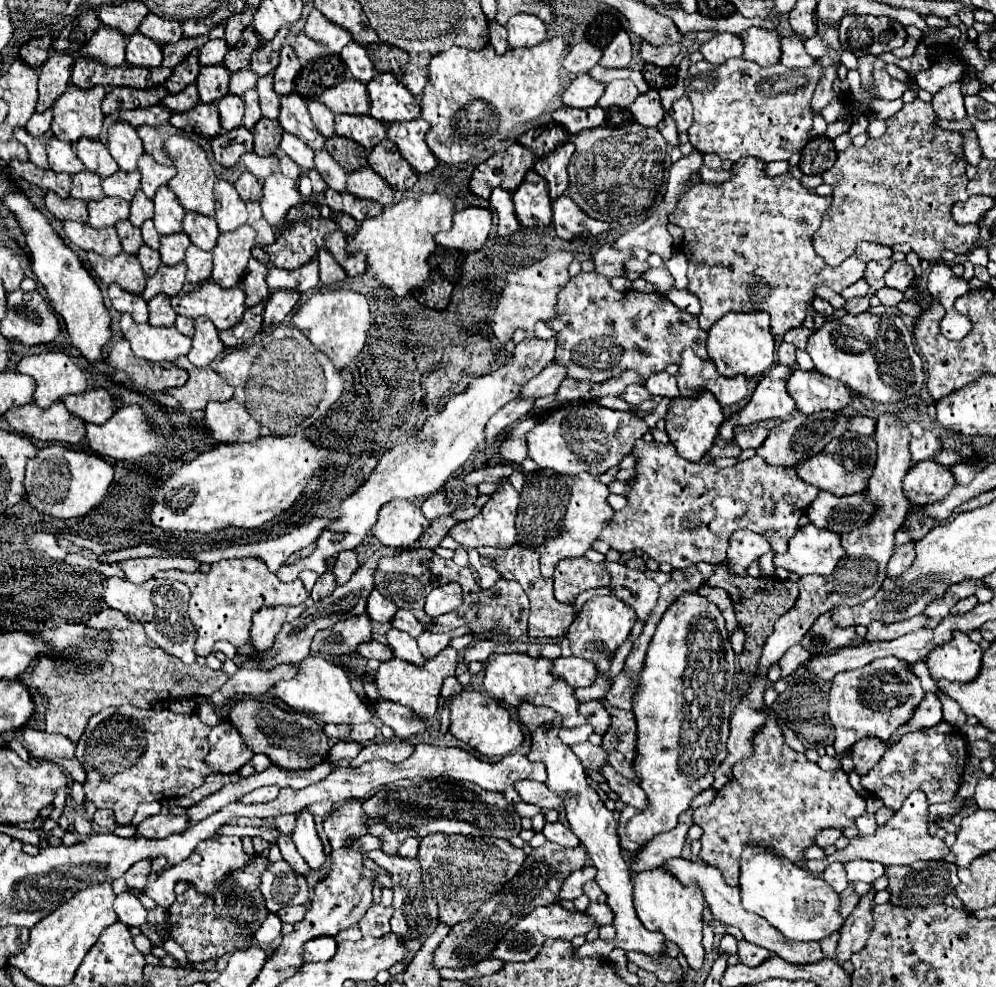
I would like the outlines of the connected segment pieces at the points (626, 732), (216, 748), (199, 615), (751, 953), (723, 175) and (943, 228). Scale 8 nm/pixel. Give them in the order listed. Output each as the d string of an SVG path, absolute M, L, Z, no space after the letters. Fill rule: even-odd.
M601 699L603 707L611 713L611 727L603 735L601 747L607 751L607 761L625 777L635 779L631 761L635 759L635 719L631 711L613 709L607 699Z
M221 721L217 727L211 729L209 747L211 747L211 751L205 761L211 765L211 769L215 773L235 773L241 765L245 765L253 757L253 751L243 743L243 737L239 735L239 731L235 731L235 727L229 721Z
M231 559L211 565L209 573L181 573L167 571L167 577L173 577L185 583L191 589L189 599L189 617L197 627L195 653L207 657L213 651L213 643L219 639L229 641L233 647L241 647L249 641L251 615L261 607L277 605L299 605L307 599L305 585L301 581L283 583L279 581L263 561L259 559Z
M745 939L739 941L739 949L737 949L737 955L739 955L739 961L747 967L759 967L771 953L769 951L763 951L761 947L755 947L751 943L747 943Z
M703 165L700 171L704 183L722 183L733 176L733 170L713 170Z
M915 99L915 101L911 101L911 103L905 103L891 119L887 119L887 133L885 133L883 137L879 137L879 139L869 139L869 141L867 141L863 147L859 147L859 149L855 149L855 147L851 145L845 153L839 153L835 165L821 175L823 181L833 187L833 193L831 193L833 203L831 203L831 207L825 211L823 223L821 223L819 231L815 233L815 239L813 239L815 251L817 251L817 253L825 259L825 263L829 263L829 265L841 265L847 257L851 257L851 255L855 253L859 241L877 243L877 245L885 245L885 247L891 247L891 245L897 245L897 243L909 243L912 250L917 253L921 259L931 261L931 263L941 257L941 251L943 251L943 249L949 249L949 251L953 251L953 253L957 253L957 255L969 253L969 251L971 251L971 245L975 247L975 245L979 243L979 227L977 227L977 225L959 225L959 223L955 223L955 221L951 219L951 205L953 205L955 201L965 201L965 199L969 197L967 191L965 191L965 187L967 187L967 183L969 183L969 179L965 177L965 169L967 169L967 159L965 159L965 155L963 155L963 133L961 133L961 131L945 131L945 129L937 127L937 115L935 115L931 103L923 103L921 99Z

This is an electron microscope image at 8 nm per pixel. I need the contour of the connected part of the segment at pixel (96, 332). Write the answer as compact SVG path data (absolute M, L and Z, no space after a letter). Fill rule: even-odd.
M23 193L5 195L3 201L7 209L15 213L19 225L23 227L25 241L31 251L31 269L41 281L41 285L45 287L51 307L63 317L71 345L77 347L89 363L101 361L101 351L111 339L111 327L109 327L111 317L103 305L103 297L97 283L83 267L77 253L63 243L63 239L51 229L47 217L39 213Z

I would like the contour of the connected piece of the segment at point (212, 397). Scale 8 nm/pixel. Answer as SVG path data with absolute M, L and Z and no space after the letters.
M199 367L189 371L189 381L179 387L167 391L177 399L179 407L185 411L205 409L209 401L229 401L234 394L234 388L219 379L219 375L211 367Z

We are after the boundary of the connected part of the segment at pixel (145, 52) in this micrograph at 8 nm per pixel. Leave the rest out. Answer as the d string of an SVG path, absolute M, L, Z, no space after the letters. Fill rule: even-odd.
M131 35L131 39L127 41L127 55L125 61L127 65L133 67L159 67L161 65L161 47L159 43L151 43L151 39L147 39L145 35Z

